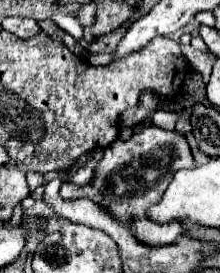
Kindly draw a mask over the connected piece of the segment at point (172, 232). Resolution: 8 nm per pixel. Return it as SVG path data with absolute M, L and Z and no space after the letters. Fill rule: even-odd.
M150 125L150 127L142 127L142 131L132 135L128 141L120 141L120 139L114 141L104 153L106 153L104 161L96 169L94 181L90 185L78 187L74 183L62 183L60 195L64 195L64 199L86 197L98 205L108 207L116 219L130 223L132 233L144 245L156 247L156 245L174 243L184 231L182 223L174 219L166 225L158 225L152 219L148 219L148 209L150 205L162 199L176 171L194 169L194 157L186 137L178 131L166 131Z

